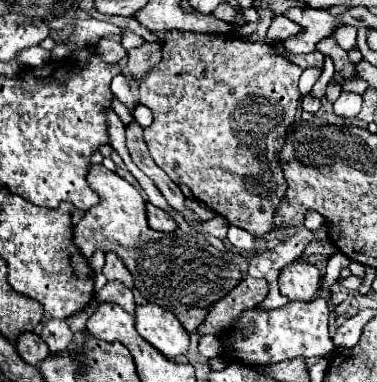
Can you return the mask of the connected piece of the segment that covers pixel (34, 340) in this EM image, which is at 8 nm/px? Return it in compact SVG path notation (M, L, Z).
M24 332L18 340L16 340L16 350L18 354L32 366L38 366L42 362L42 358L48 356L48 346L44 344L44 340L34 334L34 332Z

